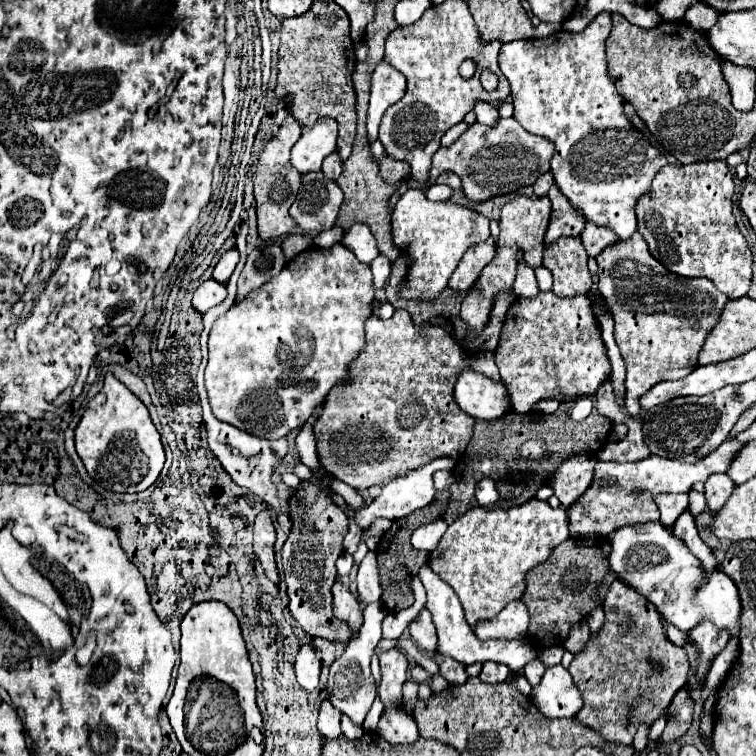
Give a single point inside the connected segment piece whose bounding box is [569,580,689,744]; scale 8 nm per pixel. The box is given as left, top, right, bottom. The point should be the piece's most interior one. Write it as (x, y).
(613, 673)

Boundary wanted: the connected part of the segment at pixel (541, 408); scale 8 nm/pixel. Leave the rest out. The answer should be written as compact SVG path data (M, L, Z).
M543 398L543 400L535 402L535 406L533 406L531 410L533 410L533 412L543 412L543 414L553 414L557 408L559 408L559 402L557 402L557 400Z

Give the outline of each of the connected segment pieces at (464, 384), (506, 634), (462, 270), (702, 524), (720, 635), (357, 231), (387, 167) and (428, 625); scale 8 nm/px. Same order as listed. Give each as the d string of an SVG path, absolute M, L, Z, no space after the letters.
M463 370L455 384L455 402L477 420L497 420L511 412L511 400L503 382L495 382L475 370Z
M511 602L505 606L503 612L495 616L495 620L481 622L479 628L475 628L475 636L481 640L491 640L491 638L503 638L503 640L513 640L513 638L523 638L527 634L529 626L529 614L523 602Z
M489 238L487 242L471 246L463 258L459 260L459 266L455 268L449 286L457 292L465 292L471 288L471 284L479 278L479 272L493 260L495 254L495 240Z
M701 512L701 514L697 514L697 516L695 516L695 524L697 524L697 530L699 530L701 540L703 540L709 548L719 550L719 552L725 552L725 550L731 546L731 542L719 540L719 538L715 538L715 536L711 534L711 530L709 530L709 524L711 524L711 512Z
M701 622L697 624L691 632L691 638L695 642L695 648L699 650L699 666L697 666L697 674L699 678L705 678L713 658L725 648L729 636L729 630L721 630L717 628L713 622Z
M353 224L347 234L343 236L341 240L351 252L357 254L359 262L373 262L377 256L379 256L379 250L377 250L377 244L375 244L375 238L369 230L367 224Z
M385 156L381 160L381 176L389 182L389 184L399 184L405 180L405 176L409 174L409 166L407 162L399 162L399 160L393 160L389 156Z
M423 608L417 618L409 624L411 636L413 640L419 644L421 650L425 650L427 654L435 652L435 642L437 642L437 634L435 634L435 624L431 620L431 614L427 608Z

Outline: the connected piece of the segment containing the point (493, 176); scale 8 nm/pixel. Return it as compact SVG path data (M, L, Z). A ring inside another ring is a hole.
M501 118L499 126L489 128L479 122L449 148L439 148L433 156L433 168L429 170L429 182L443 172L455 172L463 182L463 192L473 202L485 202L493 196L517 192L523 186L531 186L541 174L549 172L549 160L553 156L553 142L529 134L515 118Z

